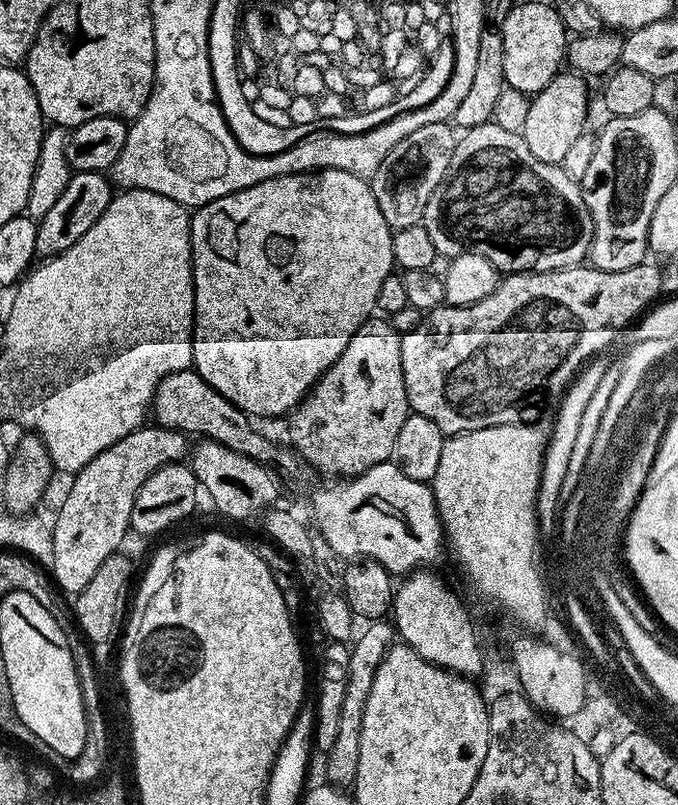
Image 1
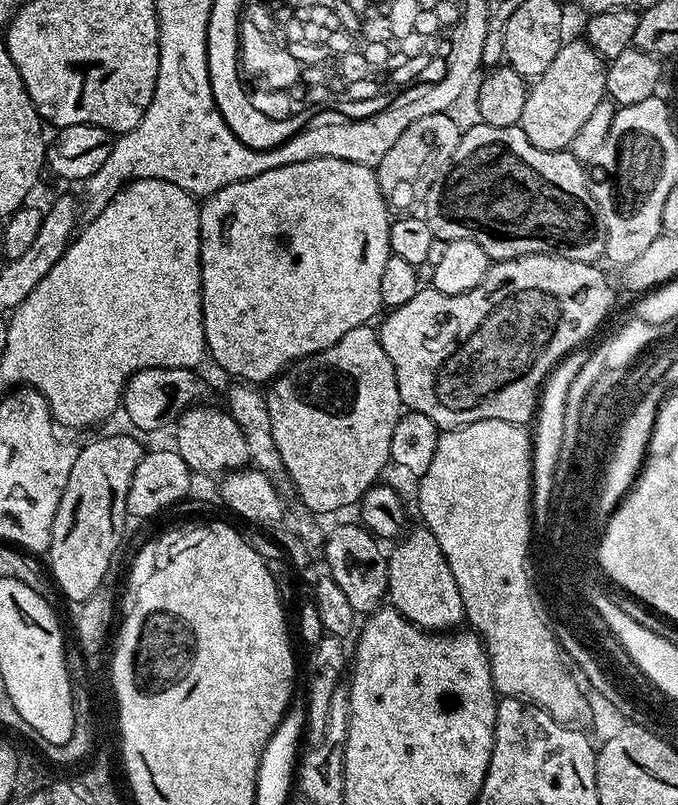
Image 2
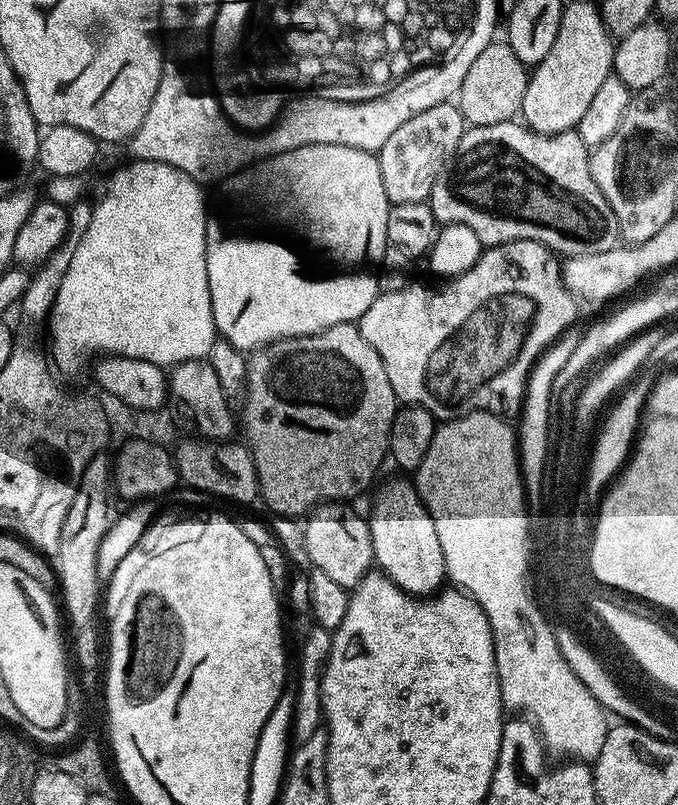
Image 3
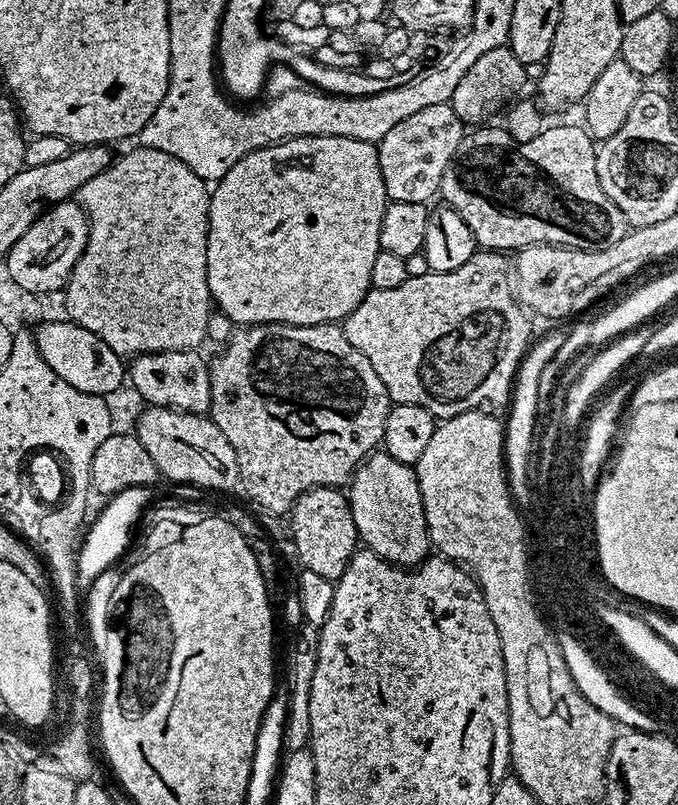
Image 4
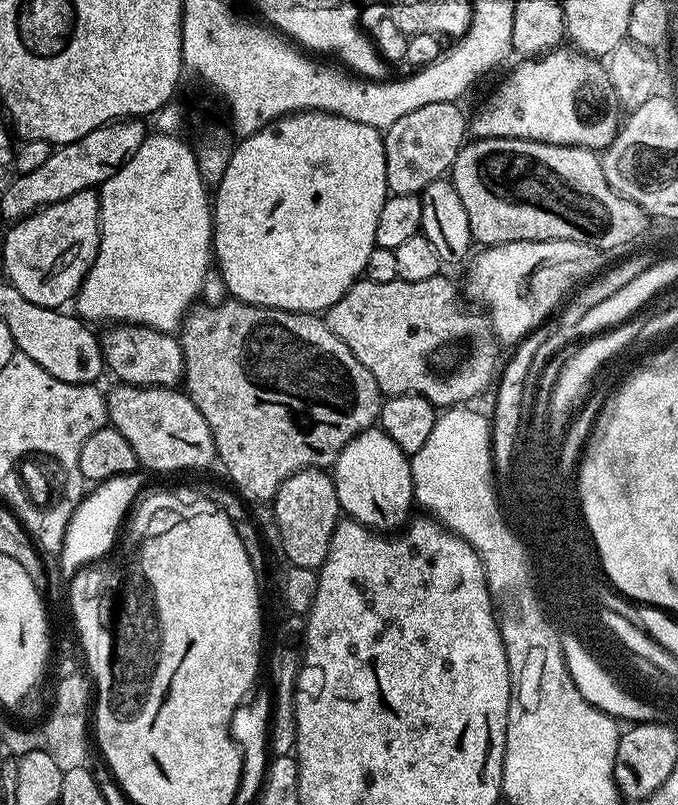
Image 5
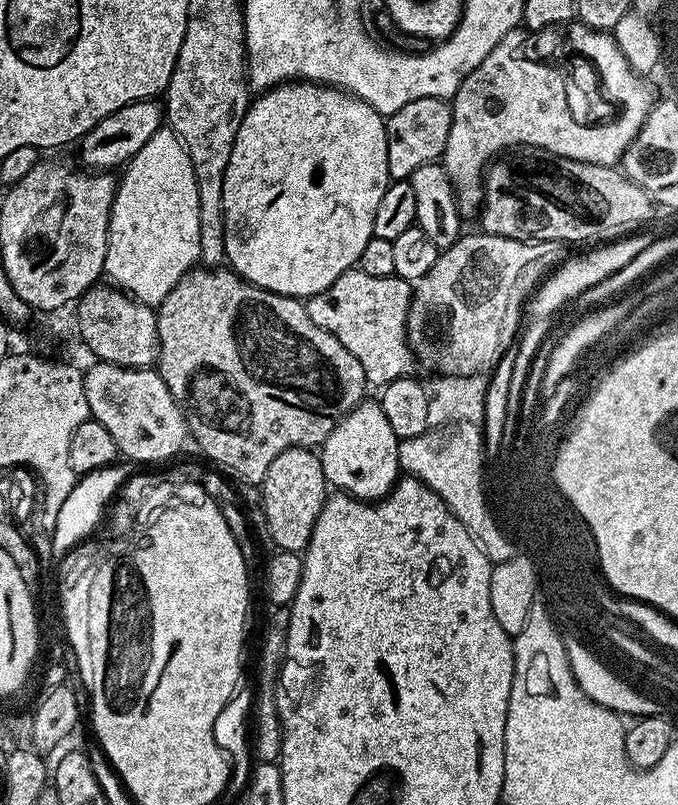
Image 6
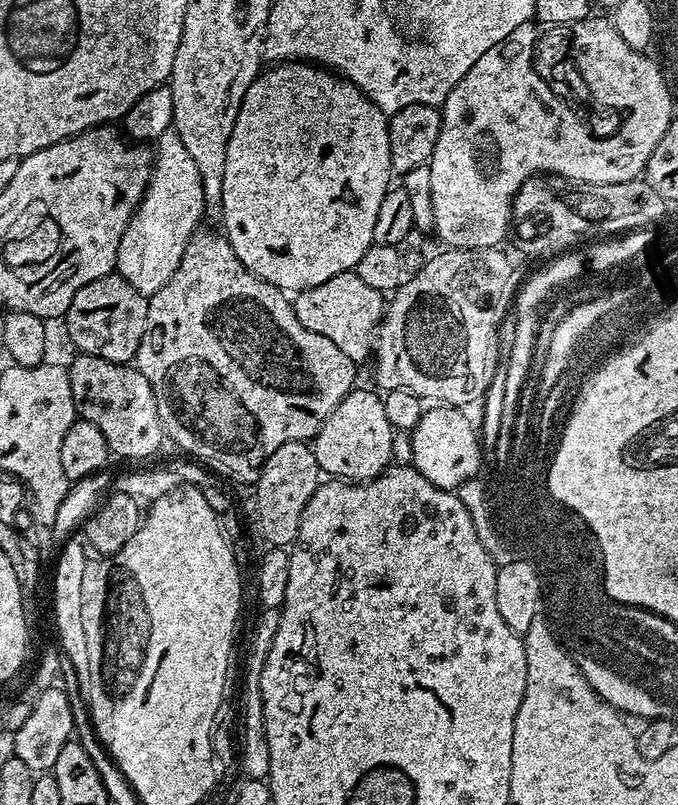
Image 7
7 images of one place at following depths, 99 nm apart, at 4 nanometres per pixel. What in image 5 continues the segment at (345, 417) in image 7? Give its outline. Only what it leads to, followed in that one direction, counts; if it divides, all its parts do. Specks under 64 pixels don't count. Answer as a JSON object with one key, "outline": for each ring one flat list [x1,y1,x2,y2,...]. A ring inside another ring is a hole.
{"outline":[[379,427,358,433,338,454,330,475,345,517,373,530,396,530,409,519,408,511,414,508,412,462,409,453,403,452]]}

